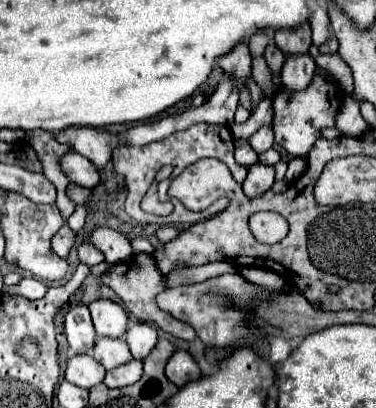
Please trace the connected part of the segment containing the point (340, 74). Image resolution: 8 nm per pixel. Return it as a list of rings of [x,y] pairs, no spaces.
[[[320,53],[316,57],[316,63],[318,67],[326,69],[340,85],[342,89],[350,95],[354,91],[354,79],[352,79],[352,71],[350,67],[346,65],[346,61],[338,55],[338,53]]]

